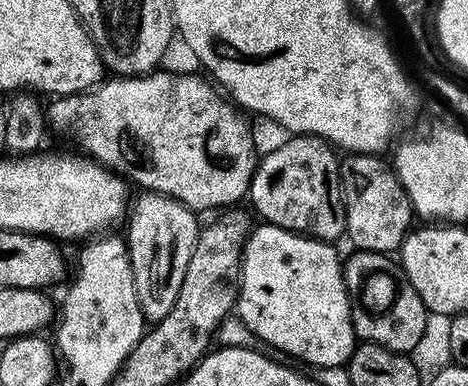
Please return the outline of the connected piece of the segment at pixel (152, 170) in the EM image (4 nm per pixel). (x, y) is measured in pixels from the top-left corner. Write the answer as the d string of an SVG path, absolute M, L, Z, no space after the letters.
M154 71L140 77L109 80L113 81L105 79L83 93L66 93L50 100L53 102L47 105L48 124L53 124L55 132L70 137L81 148L78 150L97 164L142 185L142 190L174 197L196 213L234 206L248 194L259 160L251 129L245 115L232 102L221 99L204 76Z

